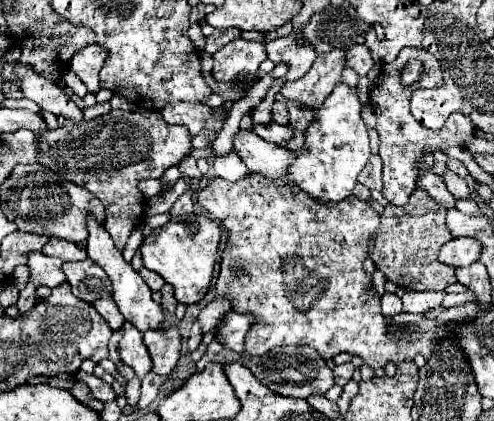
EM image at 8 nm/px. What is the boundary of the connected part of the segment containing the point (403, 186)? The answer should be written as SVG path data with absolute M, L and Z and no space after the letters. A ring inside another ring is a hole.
M404 48L404 50L400 50L398 60L382 66L382 70L370 90L370 106L372 106L374 114L378 116L376 130L380 134L380 152L378 154L382 158L382 180L384 180L382 194L394 206L406 204L410 194L418 188L418 180L422 174L418 164L424 162L424 152L442 152L452 146L466 148L468 142L476 136L474 124L470 122L468 116L464 116L462 113L450 114L446 124L440 130L428 130L414 120L414 116L410 114L410 98L414 86L413 88L411 86L404 88L400 80L400 72L402 72L406 60L410 60L410 58L416 58L424 64L424 76L416 84L416 87L436 88L436 86L442 86L442 68L440 68L438 60L424 48Z

